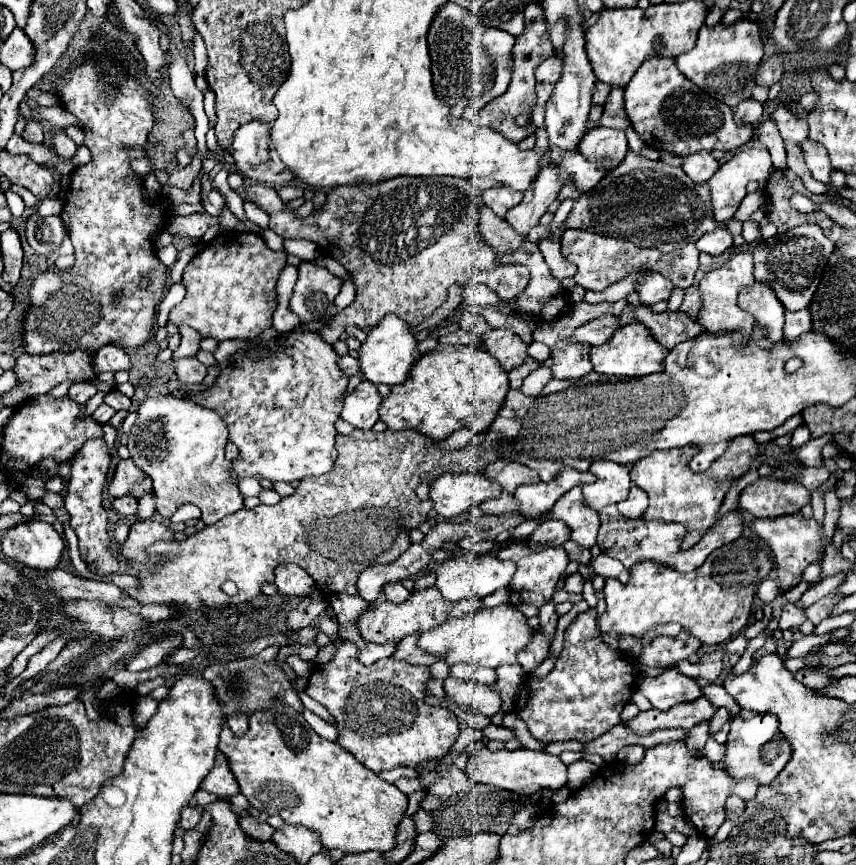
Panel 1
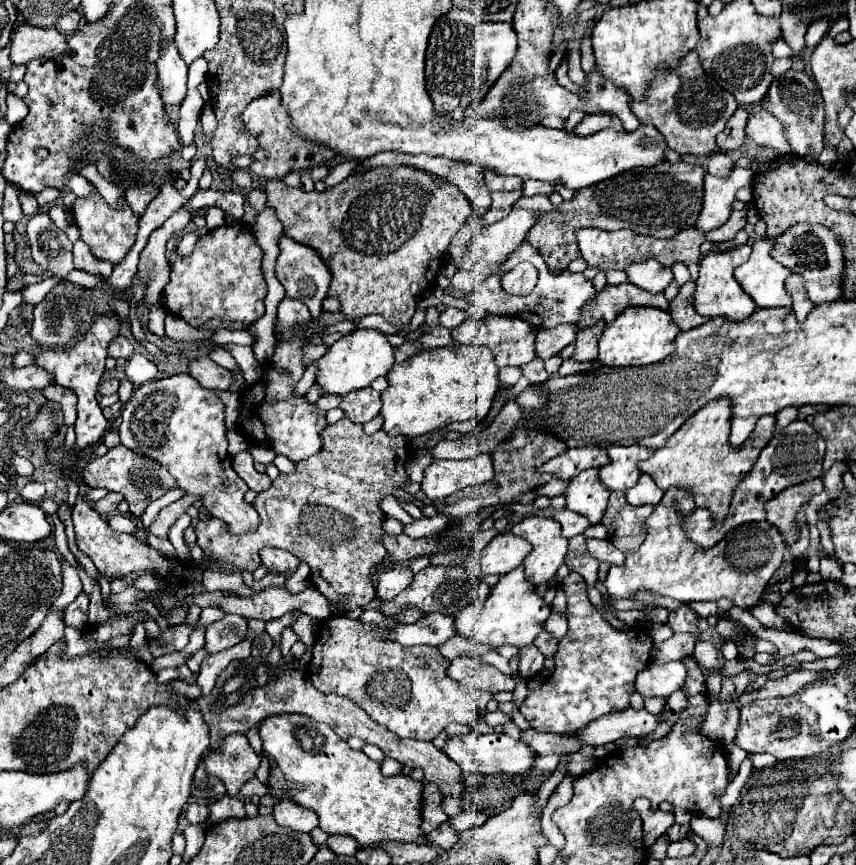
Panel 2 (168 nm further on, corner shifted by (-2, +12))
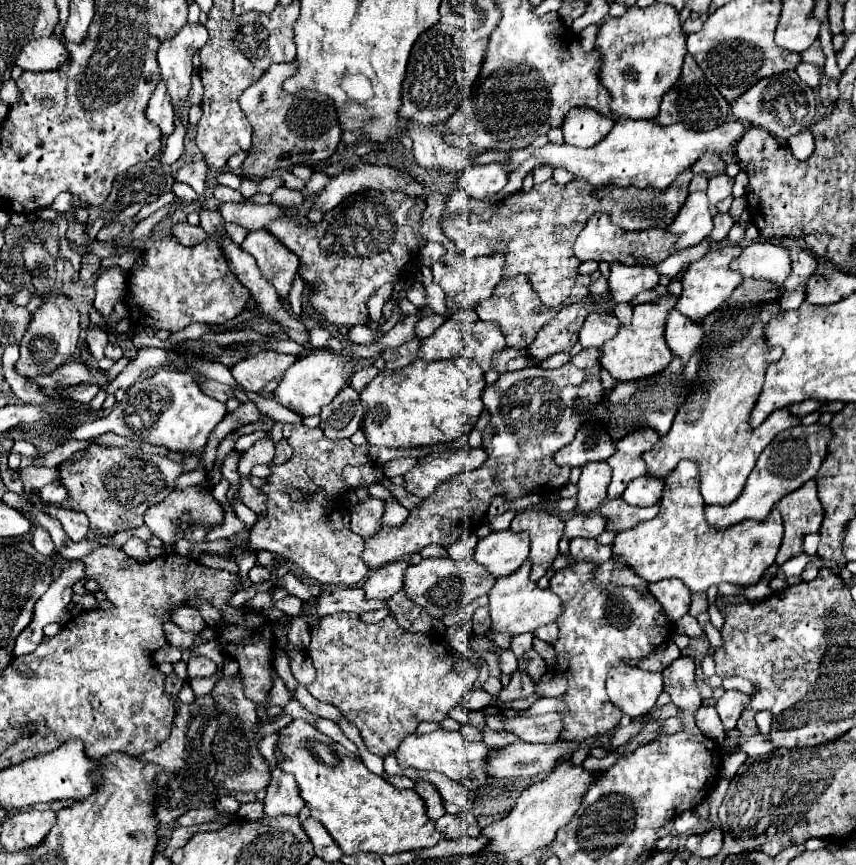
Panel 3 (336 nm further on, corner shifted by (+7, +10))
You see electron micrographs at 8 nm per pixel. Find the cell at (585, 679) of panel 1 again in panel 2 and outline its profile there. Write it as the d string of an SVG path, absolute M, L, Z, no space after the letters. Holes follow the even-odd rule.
M571 572L561 588L567 596L569 632L555 652L555 670L543 688L533 690L521 704L521 714L537 732L575 732L585 724L629 708L633 680L649 664L653 638L641 628L613 628L587 598L587 584L581 574Z

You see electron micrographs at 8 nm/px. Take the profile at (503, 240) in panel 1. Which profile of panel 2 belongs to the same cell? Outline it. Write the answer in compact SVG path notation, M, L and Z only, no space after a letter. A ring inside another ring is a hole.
M455 162L445 180L457 186L469 198L475 214L483 216L491 204L491 194L483 182L483 166L477 162Z

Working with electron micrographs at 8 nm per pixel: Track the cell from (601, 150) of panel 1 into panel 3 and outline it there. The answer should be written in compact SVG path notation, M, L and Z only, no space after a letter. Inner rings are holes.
M572 108L564 118L564 142L580 148L590 148L598 144L614 126L614 120L592 110L592 108Z

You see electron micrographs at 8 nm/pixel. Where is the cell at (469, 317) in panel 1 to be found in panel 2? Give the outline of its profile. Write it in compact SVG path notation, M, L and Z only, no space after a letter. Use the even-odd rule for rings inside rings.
M447 308L447 310L445 310L445 312L441 312L441 316L439 316L439 324L451 330L451 328L455 328L457 324L461 324L465 318L467 318L467 312L465 312L465 310Z

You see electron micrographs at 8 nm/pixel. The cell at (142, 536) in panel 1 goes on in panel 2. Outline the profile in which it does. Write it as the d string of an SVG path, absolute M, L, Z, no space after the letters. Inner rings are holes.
M187 494L187 496L183 496L181 500L169 504L167 508L163 508L163 510L159 512L159 516L157 516L157 520L155 520L155 524L151 526L149 532L155 534L155 536L159 536L159 538L167 538L167 530L173 526L173 522L175 522L193 502L197 502L197 500L199 500L199 496Z

